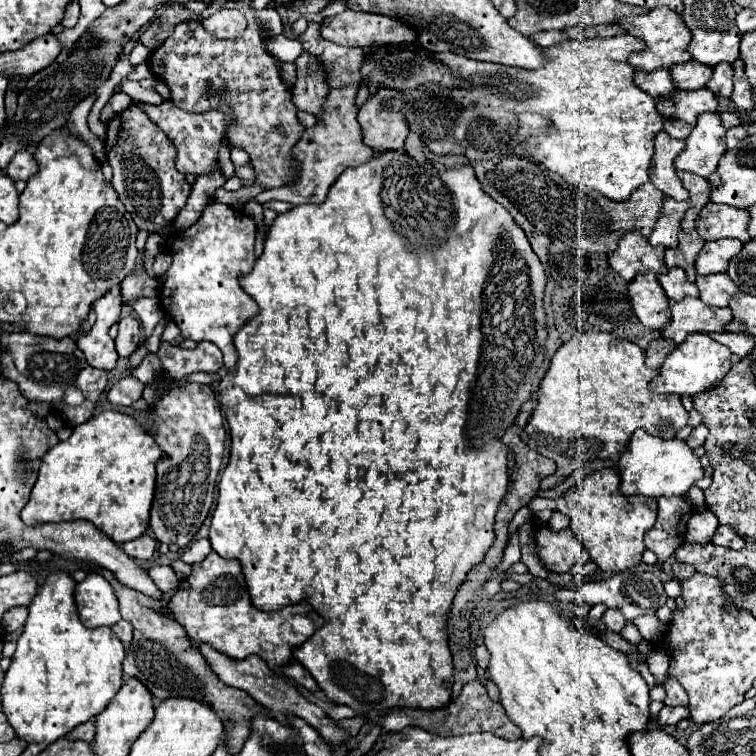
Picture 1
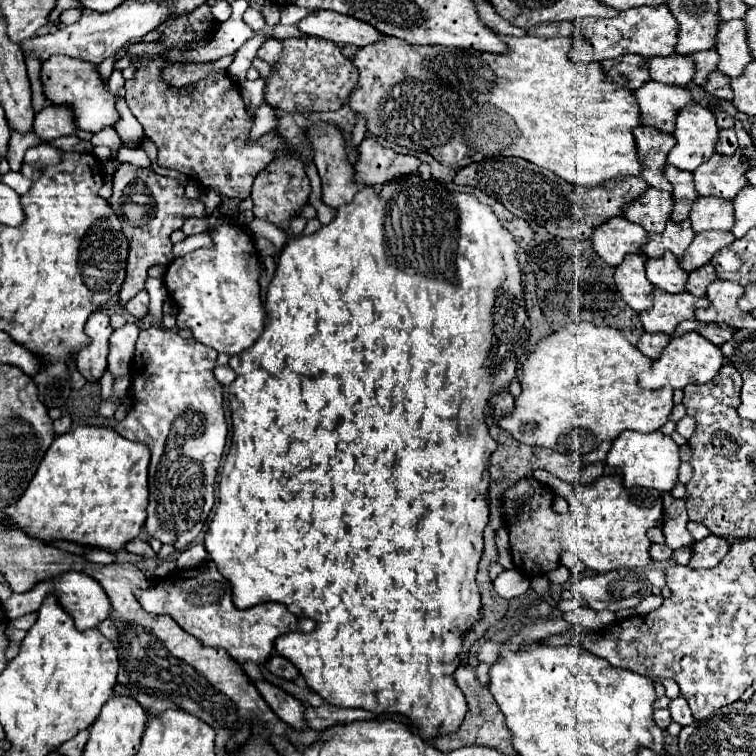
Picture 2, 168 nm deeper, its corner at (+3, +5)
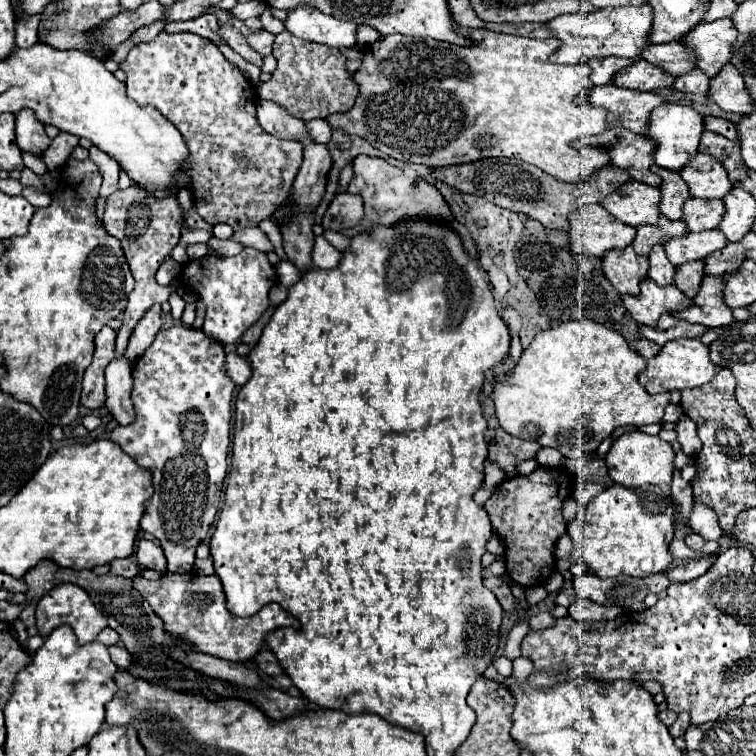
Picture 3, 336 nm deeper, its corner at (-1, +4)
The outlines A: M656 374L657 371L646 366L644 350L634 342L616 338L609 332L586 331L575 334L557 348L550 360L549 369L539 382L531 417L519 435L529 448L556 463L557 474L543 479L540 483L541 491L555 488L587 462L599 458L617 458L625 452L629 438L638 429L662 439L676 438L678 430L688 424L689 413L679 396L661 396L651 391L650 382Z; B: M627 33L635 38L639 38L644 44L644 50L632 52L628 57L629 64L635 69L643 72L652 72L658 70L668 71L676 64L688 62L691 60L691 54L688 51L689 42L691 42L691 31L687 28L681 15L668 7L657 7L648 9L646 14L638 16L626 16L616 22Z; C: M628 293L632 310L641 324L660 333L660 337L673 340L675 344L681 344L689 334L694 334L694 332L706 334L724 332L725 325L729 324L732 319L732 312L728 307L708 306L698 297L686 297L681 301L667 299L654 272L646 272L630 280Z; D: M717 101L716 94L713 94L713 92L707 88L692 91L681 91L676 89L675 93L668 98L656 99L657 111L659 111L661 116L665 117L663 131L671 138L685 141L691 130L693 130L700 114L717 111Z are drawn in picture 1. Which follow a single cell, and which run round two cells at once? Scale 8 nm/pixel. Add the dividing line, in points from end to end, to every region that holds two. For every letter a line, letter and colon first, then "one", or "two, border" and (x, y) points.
A: one
B: one
C: two, border (670, 300), (668, 302), (669, 322), (660, 332)
D: one

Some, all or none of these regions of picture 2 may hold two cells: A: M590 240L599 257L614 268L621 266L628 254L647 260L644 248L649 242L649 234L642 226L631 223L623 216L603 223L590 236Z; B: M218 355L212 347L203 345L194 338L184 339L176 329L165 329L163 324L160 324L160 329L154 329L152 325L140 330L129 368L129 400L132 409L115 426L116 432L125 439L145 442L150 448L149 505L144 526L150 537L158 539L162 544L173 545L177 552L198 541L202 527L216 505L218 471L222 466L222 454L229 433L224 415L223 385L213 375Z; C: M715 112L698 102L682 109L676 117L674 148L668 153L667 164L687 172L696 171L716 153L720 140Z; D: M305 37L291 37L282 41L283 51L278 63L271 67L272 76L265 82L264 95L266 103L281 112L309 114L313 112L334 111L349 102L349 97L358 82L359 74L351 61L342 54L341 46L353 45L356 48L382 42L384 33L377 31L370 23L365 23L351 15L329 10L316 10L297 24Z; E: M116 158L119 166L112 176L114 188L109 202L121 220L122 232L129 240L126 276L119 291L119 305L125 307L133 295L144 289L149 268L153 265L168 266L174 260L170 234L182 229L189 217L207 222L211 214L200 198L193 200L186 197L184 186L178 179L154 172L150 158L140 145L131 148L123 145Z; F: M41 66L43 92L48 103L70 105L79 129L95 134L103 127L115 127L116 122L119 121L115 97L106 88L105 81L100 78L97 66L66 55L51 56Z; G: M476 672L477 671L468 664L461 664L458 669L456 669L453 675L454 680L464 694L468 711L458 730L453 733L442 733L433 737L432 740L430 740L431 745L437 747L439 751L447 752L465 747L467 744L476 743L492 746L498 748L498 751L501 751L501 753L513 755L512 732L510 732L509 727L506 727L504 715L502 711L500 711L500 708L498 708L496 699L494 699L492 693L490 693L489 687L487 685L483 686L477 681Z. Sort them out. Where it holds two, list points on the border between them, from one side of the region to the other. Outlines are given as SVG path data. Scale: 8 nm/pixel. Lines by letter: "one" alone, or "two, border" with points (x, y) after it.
A: one
B: one
C: one
D: two, border (305, 36), (326, 38), (340, 46)
E: two, border (119, 164), (121, 162), (129, 162), (151, 168)
F: one
G: one

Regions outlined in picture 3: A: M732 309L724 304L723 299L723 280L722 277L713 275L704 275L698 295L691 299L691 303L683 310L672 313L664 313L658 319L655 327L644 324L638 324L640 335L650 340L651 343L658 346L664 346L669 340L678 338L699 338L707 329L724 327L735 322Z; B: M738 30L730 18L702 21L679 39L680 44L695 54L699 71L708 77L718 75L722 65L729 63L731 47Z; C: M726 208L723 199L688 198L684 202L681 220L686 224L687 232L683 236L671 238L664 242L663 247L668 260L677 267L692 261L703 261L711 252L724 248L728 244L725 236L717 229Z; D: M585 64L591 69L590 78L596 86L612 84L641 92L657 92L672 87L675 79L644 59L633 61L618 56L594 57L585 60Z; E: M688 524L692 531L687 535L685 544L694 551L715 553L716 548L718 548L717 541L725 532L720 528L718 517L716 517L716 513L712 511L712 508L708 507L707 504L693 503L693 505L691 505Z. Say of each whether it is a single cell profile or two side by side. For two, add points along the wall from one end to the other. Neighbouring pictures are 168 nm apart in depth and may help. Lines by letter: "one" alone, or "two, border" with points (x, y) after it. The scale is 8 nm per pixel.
A: two, border (670, 314), (678, 319), (701, 323), (706, 329)
B: one
C: two, border (716, 229), (701, 231), (687, 231)
D: two, border (633, 62), (621, 69), (611, 79), (611, 83)
E: two, border (692, 531), (706, 539), (716, 541)

